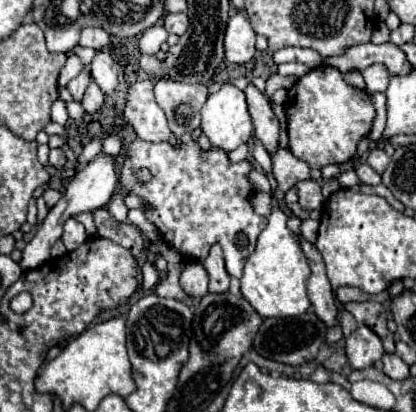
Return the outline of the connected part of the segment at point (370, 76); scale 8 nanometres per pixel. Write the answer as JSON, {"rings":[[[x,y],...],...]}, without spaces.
{"rings":[[[372,64],[366,70],[362,70],[362,74],[364,74],[364,82],[366,82],[366,92],[368,94],[386,92],[388,82],[390,82],[390,74],[388,74],[384,64]]]}

